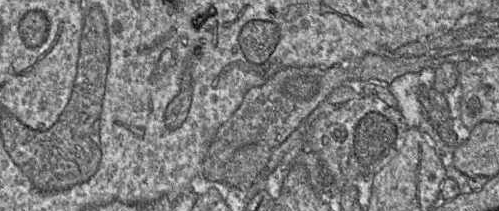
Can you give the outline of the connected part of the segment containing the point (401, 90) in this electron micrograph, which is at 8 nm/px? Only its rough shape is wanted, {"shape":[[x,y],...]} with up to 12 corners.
{"shape":[[435,69],[406,73],[385,83],[377,79],[350,81],[387,86],[407,125],[419,128],[421,89],[434,87]]}

